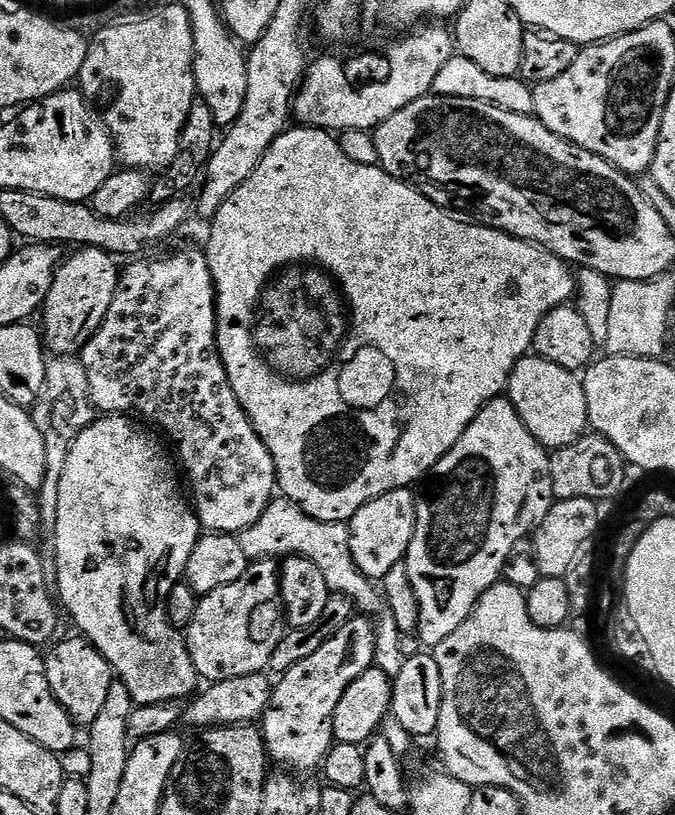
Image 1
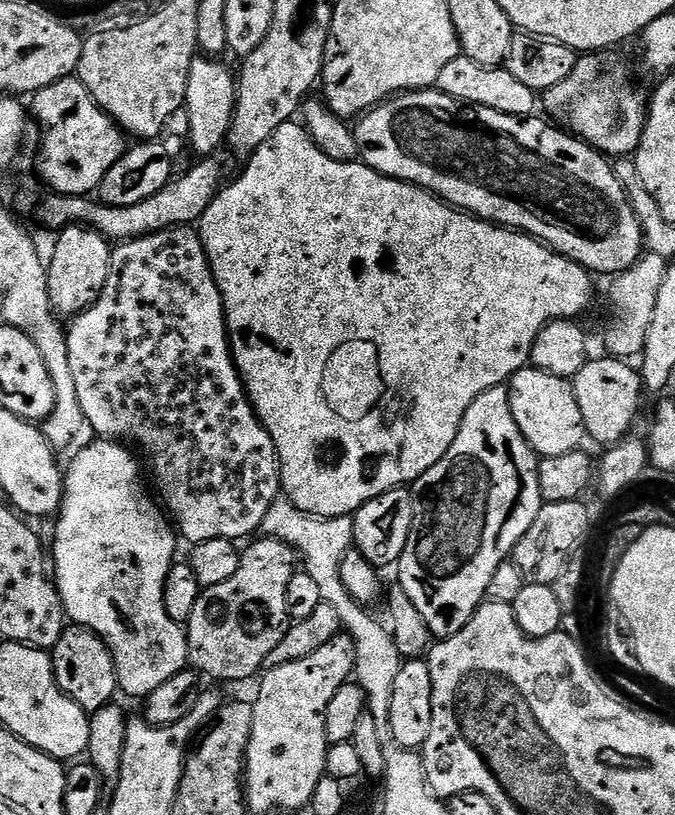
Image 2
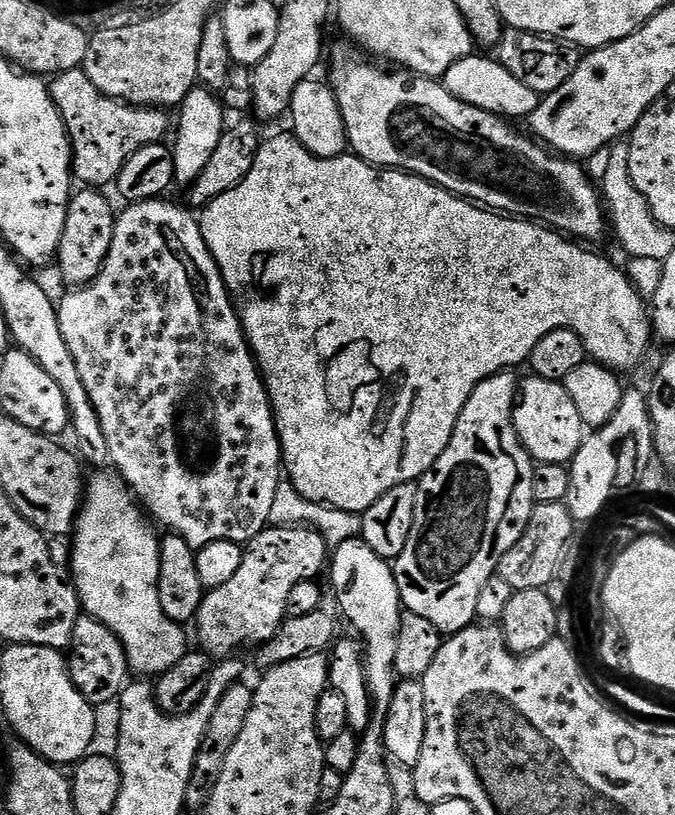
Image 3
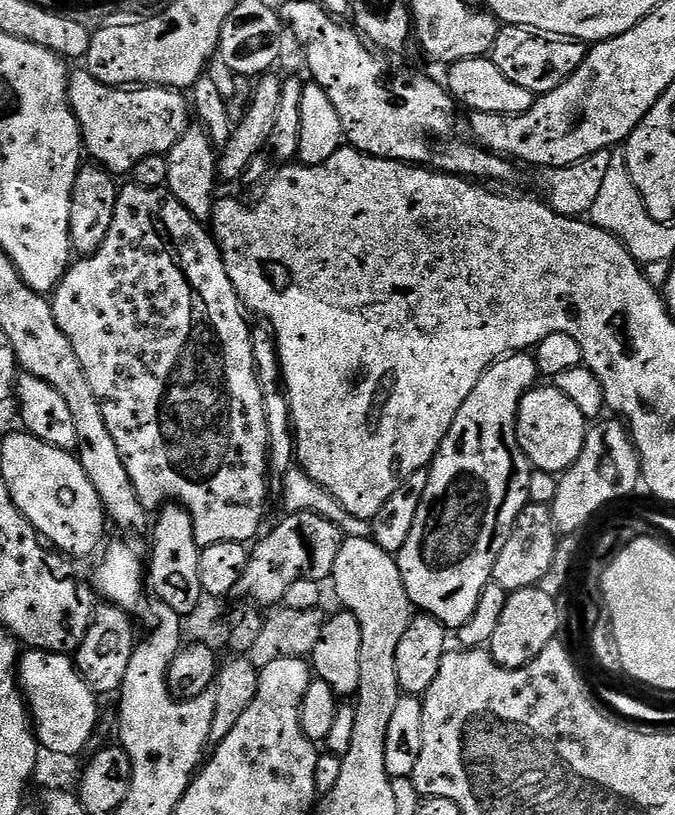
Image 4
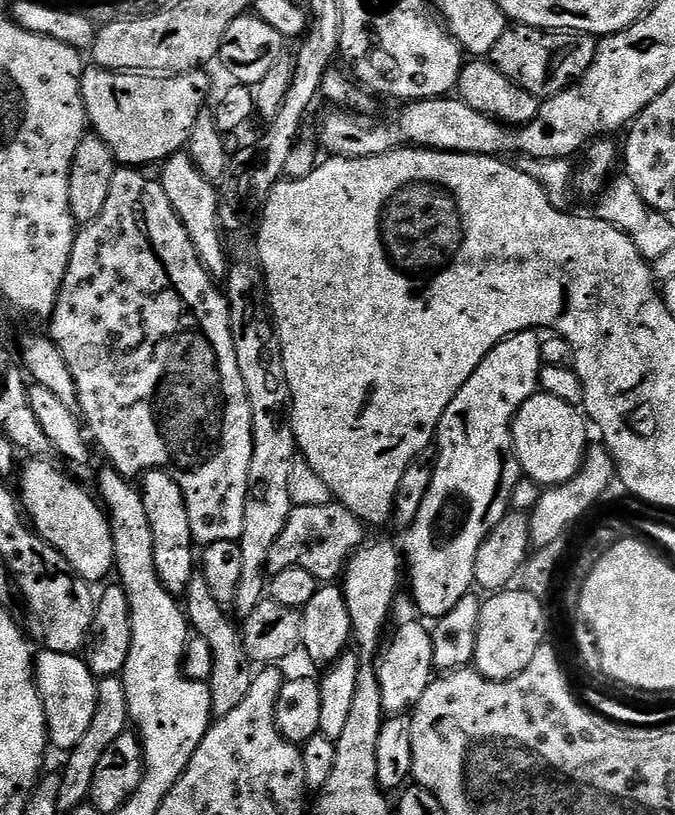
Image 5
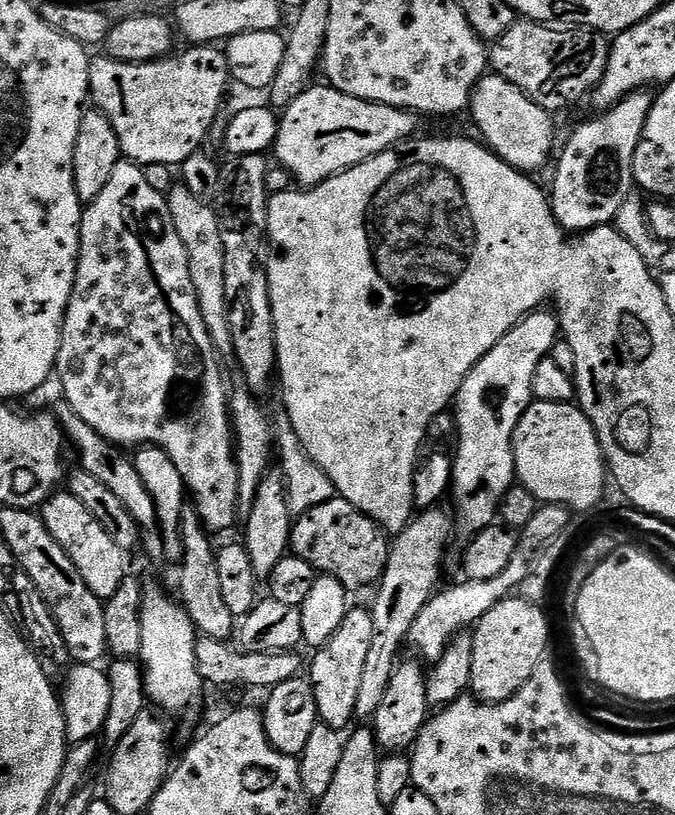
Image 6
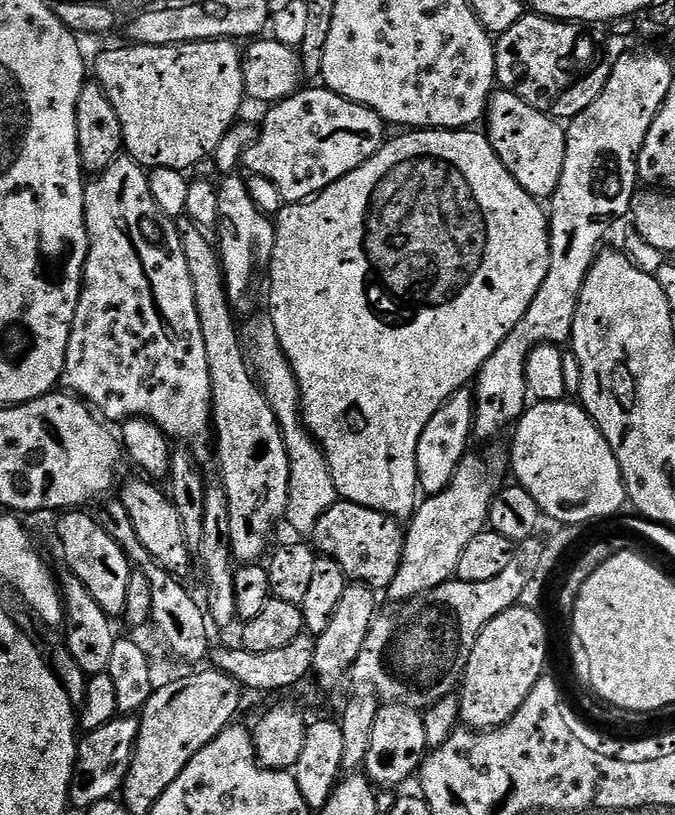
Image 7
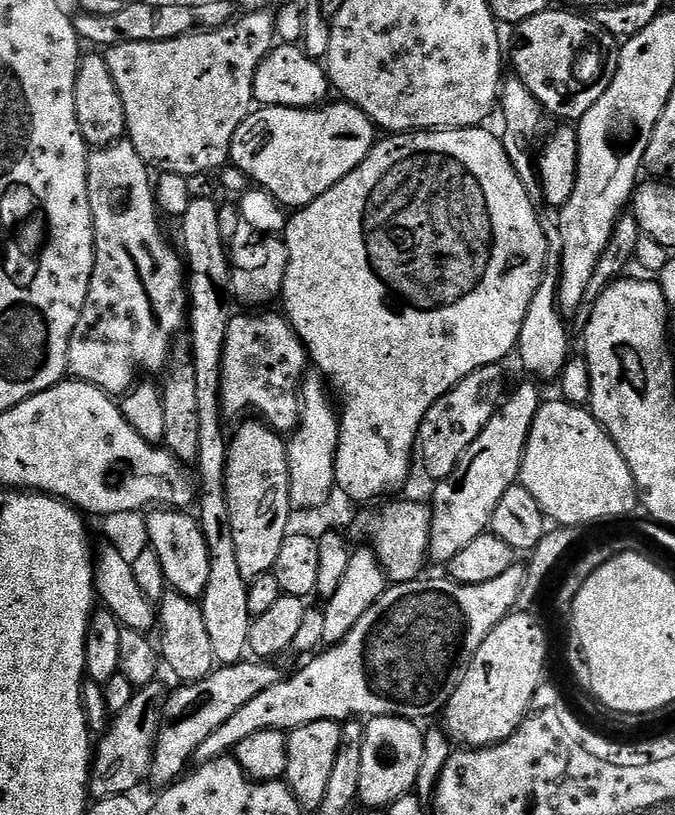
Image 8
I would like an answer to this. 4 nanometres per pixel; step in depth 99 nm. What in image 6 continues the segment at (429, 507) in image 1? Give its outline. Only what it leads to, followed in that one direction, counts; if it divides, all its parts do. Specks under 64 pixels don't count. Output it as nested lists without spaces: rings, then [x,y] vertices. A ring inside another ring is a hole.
[[[537,310],[525,316],[523,320],[513,326],[494,346],[480,359],[470,370],[470,374],[462,382],[460,393],[454,401],[456,408],[456,432],[460,437],[456,440],[456,452],[452,456],[452,482],[450,485],[450,497],[456,503],[454,520],[465,532],[465,537],[471,538],[483,528],[491,528],[497,523],[500,514],[502,498],[514,486],[516,480],[516,463],[514,462],[514,450],[512,439],[514,430],[526,414],[526,410],[534,403],[532,383],[534,382],[534,370],[538,370],[538,362],[545,359],[551,353],[552,347],[562,336],[562,324],[557,313]]]

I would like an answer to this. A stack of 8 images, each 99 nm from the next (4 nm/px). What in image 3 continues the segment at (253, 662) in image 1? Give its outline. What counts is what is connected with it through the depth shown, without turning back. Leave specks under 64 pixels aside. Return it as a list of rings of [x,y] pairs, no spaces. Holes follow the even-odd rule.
[[[269,526],[244,548],[242,566],[238,566],[234,578],[229,578],[226,583],[217,588],[207,589],[204,601],[194,621],[196,636],[200,639],[199,647],[212,658],[227,658],[239,653],[239,648],[255,649],[257,646],[270,642],[274,634],[278,634],[280,625],[288,616],[286,602],[290,598],[290,590],[298,586],[298,582],[319,577],[319,572],[325,571],[330,560],[330,546],[322,538],[320,532],[307,526]]]

